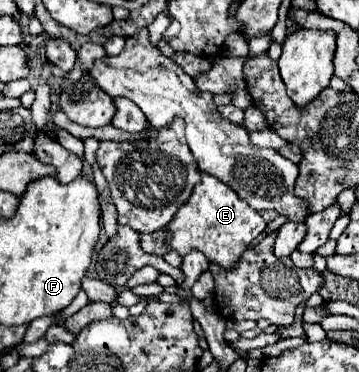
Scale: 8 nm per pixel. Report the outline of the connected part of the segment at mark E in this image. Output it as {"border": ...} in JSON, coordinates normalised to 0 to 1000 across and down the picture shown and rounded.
{"border":[[[560,465],[560,492],[543,497],[526,540],[493,567],[487,589],[465,610],[476,621],[471,659],[499,685],[521,685],[549,669],[571,680],[582,702],[643,723],[660,712],[688,659],[733,626],[744,594],[710,562],[694,562],[694,551],[682,551],[682,540],[671,540],[643,503],[599,487],[599,476],[577,465]]]}

